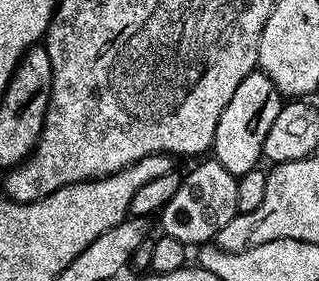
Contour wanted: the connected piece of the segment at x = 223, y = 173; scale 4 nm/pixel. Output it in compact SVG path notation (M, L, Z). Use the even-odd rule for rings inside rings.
M213 157L203 158L195 163L198 164L190 172L182 175L180 189L176 189L176 194L168 200L168 205L164 205L164 209L160 213L161 234L176 237L176 241L185 243L190 249L198 249L217 240L220 229L224 229L224 225L228 225L228 221L232 221L232 217L236 217L239 212L236 199L238 180L235 175L228 173L228 169L224 169L224 165L220 165L218 160Z

